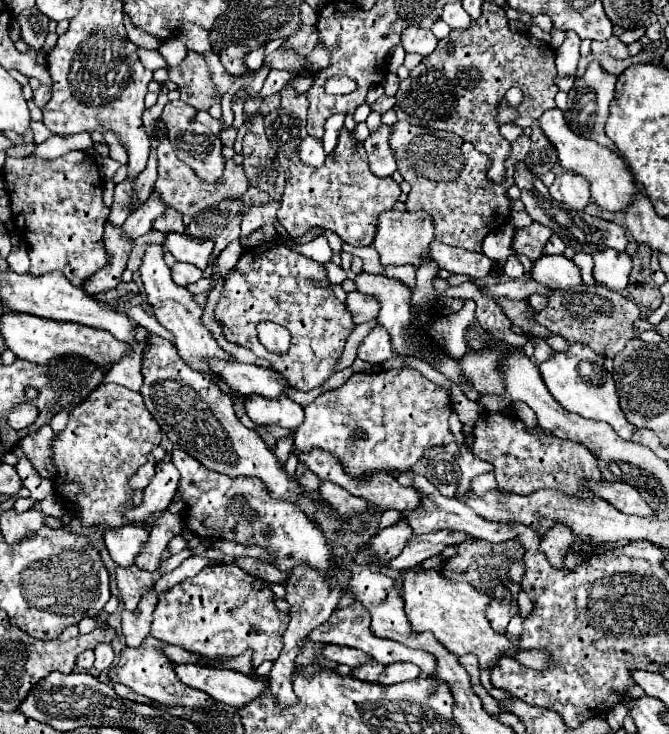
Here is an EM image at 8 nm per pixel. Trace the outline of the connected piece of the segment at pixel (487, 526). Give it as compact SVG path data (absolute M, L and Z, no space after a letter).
M415 475L413 487L419 487L419 491L423 491L423 503L421 503L419 511L413 511L411 515L405 515L407 519L411 519L411 527L413 527L415 535L425 535L425 533L435 533L435 531L441 531L441 529L449 529L449 531L465 531L467 535L471 535L475 539L487 539L491 543L501 543L501 541L507 541L507 539L515 539L515 531L511 531L507 525L491 523L491 521L475 515L475 511L471 511L471 507L467 507L465 503L461 503L457 499L443 497L425 477Z

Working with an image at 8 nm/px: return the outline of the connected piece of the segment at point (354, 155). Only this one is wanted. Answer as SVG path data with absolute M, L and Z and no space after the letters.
M341 129L333 155L327 155L327 163L323 167L313 169L303 165L297 153L291 153L291 179L285 183L277 219L291 237L301 237L305 235L305 229L311 227L323 227L337 233L349 245L367 247L375 237L379 213L393 209L401 195L401 187L391 177L379 179L369 171L365 149L355 149L353 133L345 129Z

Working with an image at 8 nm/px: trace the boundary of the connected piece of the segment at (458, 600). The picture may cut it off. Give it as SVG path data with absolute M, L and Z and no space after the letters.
M427 569L421 573L407 571L403 577L403 599L405 599L405 613L411 623L411 629L415 633L431 631L439 643L443 643L451 653L457 657L473 653L479 659L481 669L495 669L497 661L503 655L509 655L517 659L521 665L531 667L535 671L545 671L555 667L555 659L551 653L541 647L541 649L531 649L531 651L519 651L507 635L499 635L485 611L491 603L491 597L483 591L473 589L469 583L451 583L447 581L437 569Z

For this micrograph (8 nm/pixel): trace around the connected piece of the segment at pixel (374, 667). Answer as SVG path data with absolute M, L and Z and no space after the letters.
M371 661L371 663L363 665L363 667L357 667L357 669L353 669L353 677L355 677L355 679L361 679L361 681L375 683L383 671L385 671L385 665Z

